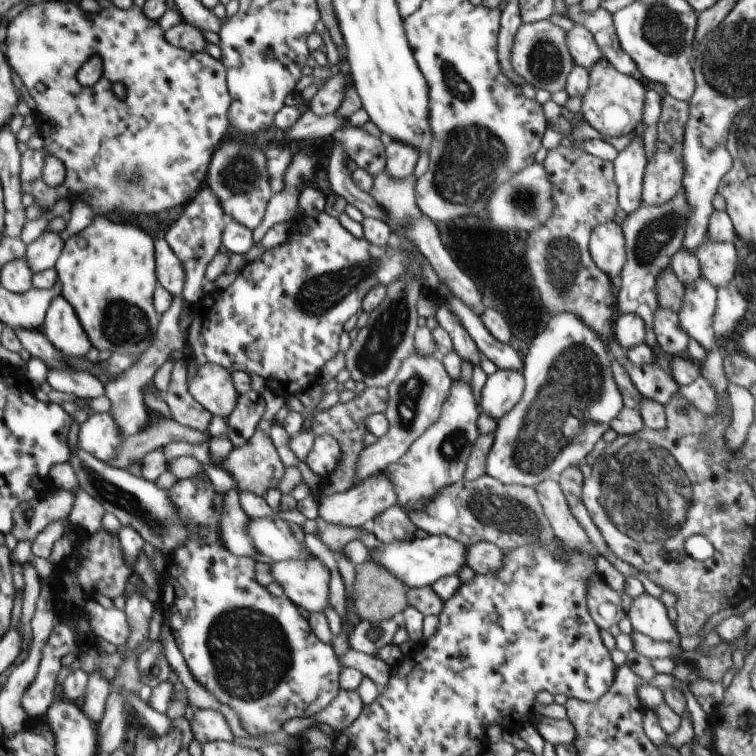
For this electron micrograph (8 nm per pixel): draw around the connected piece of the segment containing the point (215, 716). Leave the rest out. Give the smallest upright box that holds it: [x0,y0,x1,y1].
[191,709,234,745]

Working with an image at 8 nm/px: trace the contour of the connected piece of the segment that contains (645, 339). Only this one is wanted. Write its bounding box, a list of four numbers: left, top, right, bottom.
[614,314,650,350]

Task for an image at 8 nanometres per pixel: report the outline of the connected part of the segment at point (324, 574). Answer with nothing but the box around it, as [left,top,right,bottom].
[271,559,330,613]

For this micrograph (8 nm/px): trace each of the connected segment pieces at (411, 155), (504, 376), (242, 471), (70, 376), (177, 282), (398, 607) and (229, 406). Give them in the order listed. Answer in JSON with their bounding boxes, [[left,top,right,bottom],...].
[[385,138,419,180],[480,369,524,420],[220,388,286,497],[47,369,105,401],[156,239,185,296],[352,558,409,623],[187,364,239,419]]

